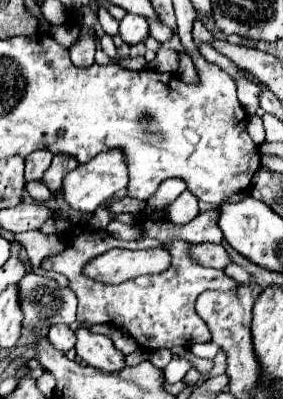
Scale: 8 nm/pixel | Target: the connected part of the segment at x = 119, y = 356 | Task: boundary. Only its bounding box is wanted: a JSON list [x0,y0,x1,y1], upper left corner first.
[77,329,125,371]

